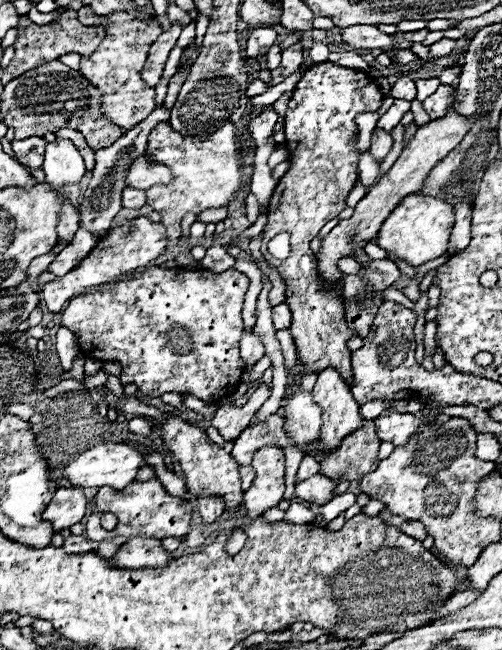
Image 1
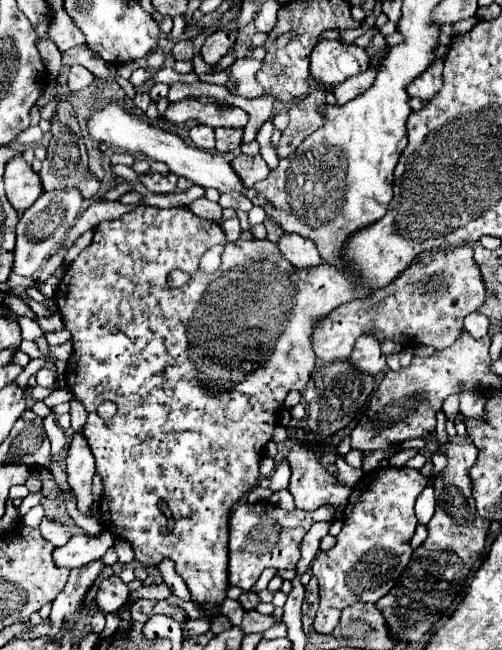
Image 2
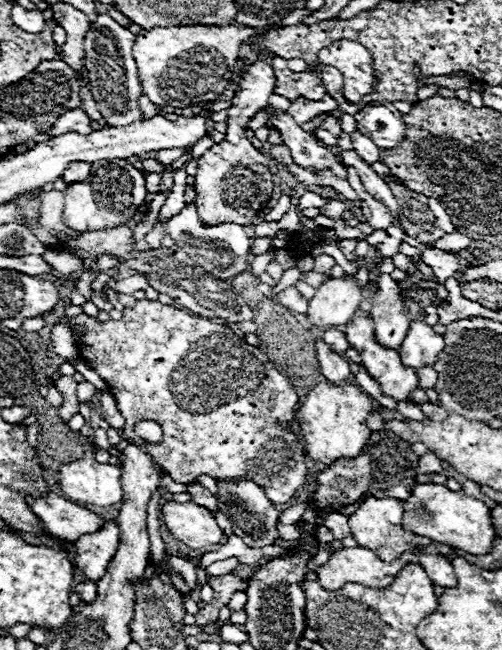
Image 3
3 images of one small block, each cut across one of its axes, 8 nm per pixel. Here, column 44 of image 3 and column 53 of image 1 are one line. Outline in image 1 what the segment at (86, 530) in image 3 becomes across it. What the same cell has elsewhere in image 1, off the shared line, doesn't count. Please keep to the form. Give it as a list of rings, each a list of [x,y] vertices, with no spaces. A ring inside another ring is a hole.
[[[58,488],[42,518],[52,524],[54,532],[62,532],[78,524],[86,514],[86,498],[78,488]]]

